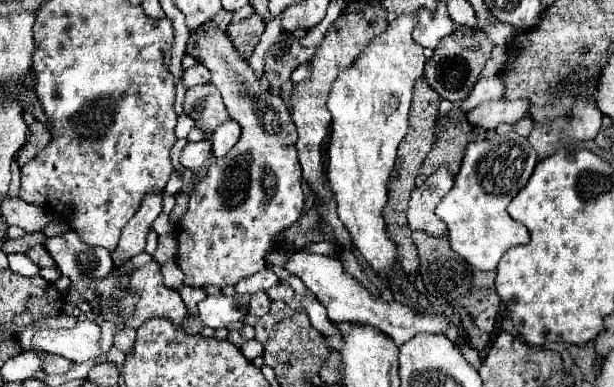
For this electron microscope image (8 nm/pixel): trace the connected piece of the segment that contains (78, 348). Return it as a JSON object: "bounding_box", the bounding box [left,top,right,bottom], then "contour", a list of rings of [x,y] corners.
{"bounding_box":[31,320,101,364],"contour":[[[79,320],[69,330],[37,330],[31,348],[63,356],[77,364],[95,362],[99,356],[99,334],[101,328],[93,320]]]}

